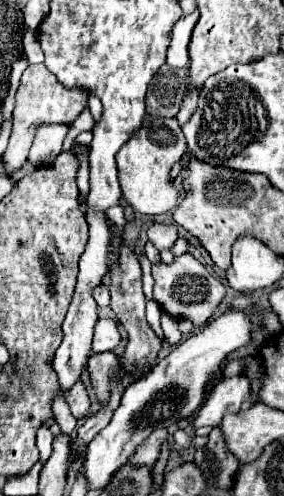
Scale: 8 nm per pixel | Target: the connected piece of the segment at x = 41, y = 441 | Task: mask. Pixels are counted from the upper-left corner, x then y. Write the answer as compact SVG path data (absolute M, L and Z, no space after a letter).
M41 426L37 430L37 448L41 452L41 462L45 464L49 460L49 456L51 456L51 452L53 452L53 434L51 434L51 430L47 426Z

